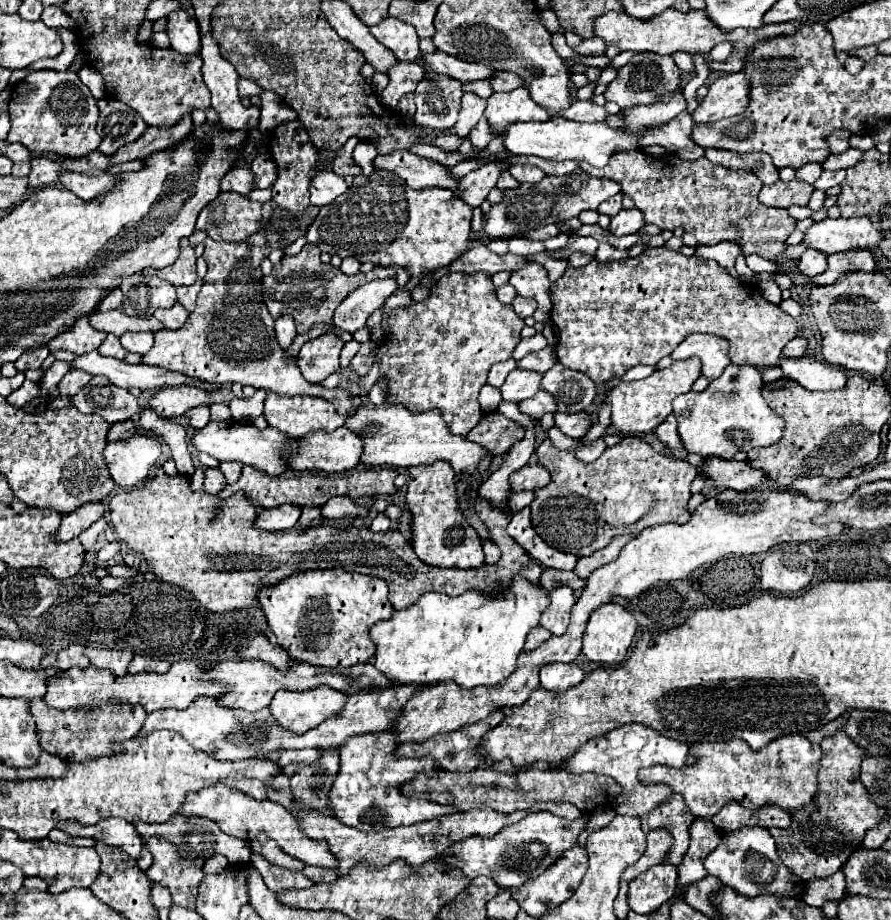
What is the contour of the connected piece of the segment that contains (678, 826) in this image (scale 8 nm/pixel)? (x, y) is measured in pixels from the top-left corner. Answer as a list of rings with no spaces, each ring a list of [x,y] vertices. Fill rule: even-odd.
[[[673,795],[669,801],[661,803],[661,807],[657,807],[657,811],[651,811],[649,815],[641,817],[641,827],[645,827],[645,833],[657,827],[669,827],[669,831],[673,833],[675,839],[675,847],[673,851],[669,851],[669,859],[665,859],[667,863],[681,863],[681,855],[679,855],[679,847],[687,847],[689,845],[689,829],[695,821],[695,815],[689,811],[689,807],[685,807],[685,801],[681,795]]]

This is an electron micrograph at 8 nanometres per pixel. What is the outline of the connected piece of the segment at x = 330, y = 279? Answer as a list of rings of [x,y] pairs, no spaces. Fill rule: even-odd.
[[[307,243],[299,255],[293,255],[293,257],[285,255],[281,259],[281,263],[273,267],[271,275],[263,277],[263,299],[265,299],[265,305],[267,305],[269,313],[273,315],[273,319],[279,319],[283,315],[293,317],[297,323],[297,333],[303,335],[317,323],[331,323],[333,313],[339,307],[339,303],[351,291],[355,291],[357,287],[367,283],[365,275],[371,275],[371,279],[391,279],[391,277],[395,277],[395,269],[375,267],[369,273],[357,273],[357,275],[349,277],[349,275],[341,273],[341,269],[337,269],[329,263],[323,263],[319,259],[319,247]]]

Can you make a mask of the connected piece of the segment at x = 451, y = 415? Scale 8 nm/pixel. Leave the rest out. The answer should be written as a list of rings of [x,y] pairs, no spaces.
[[[443,275],[433,287],[431,295],[423,303],[411,303],[407,309],[399,309],[391,315],[391,335],[379,345],[381,375],[389,379],[387,401],[401,403],[411,411],[439,409],[449,429],[457,435],[467,435],[481,419],[483,411],[479,407],[479,389],[487,381],[487,373],[493,363],[511,357],[515,345],[521,341],[523,319],[513,311],[511,305],[503,305],[495,297],[495,287],[489,275]]]

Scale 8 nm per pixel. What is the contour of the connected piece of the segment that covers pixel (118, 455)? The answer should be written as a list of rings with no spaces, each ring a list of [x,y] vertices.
[[[149,435],[107,443],[105,461],[113,481],[121,487],[139,487],[147,481],[151,467],[161,457],[161,443]]]

